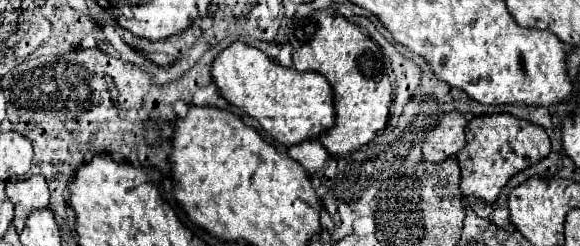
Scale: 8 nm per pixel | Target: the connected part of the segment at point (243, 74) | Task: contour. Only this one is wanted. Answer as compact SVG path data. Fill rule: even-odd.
M241 41L231 43L211 63L211 77L219 95L227 103L243 109L249 117L257 119L261 127L285 147L315 139L321 131L333 127L333 91L327 79L319 73L287 69L267 57L263 51L249 47Z

